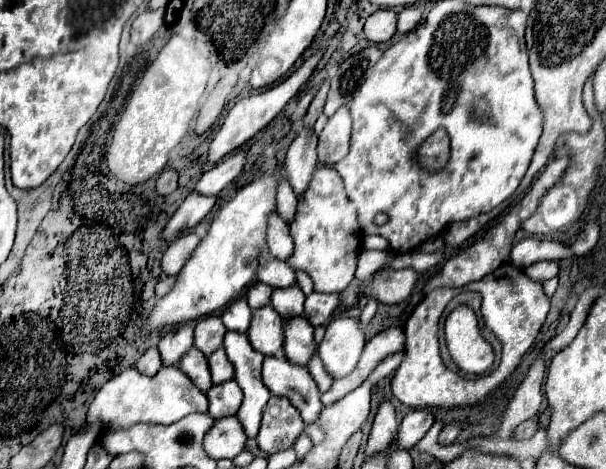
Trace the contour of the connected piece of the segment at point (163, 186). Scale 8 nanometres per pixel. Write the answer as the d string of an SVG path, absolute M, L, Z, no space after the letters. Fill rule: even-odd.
M164 170L156 180L156 192L160 196L168 196L178 188L178 174L176 170Z

